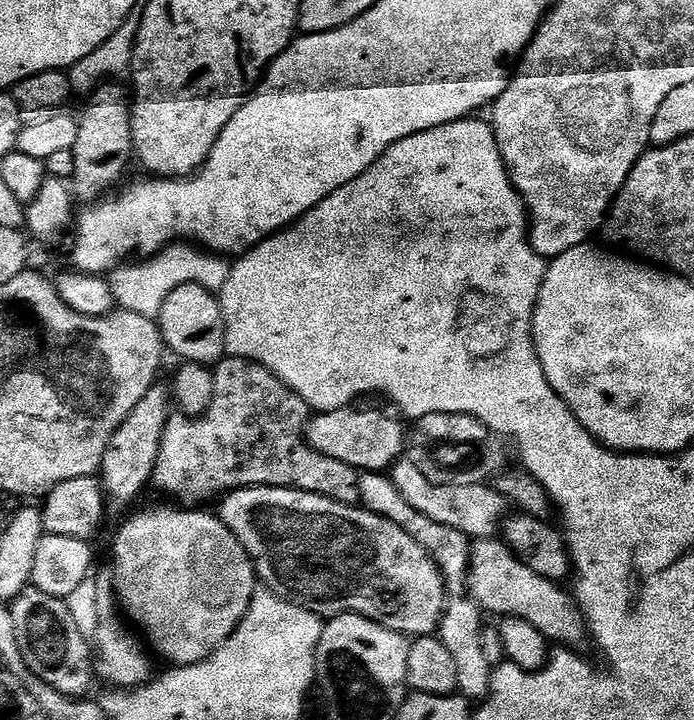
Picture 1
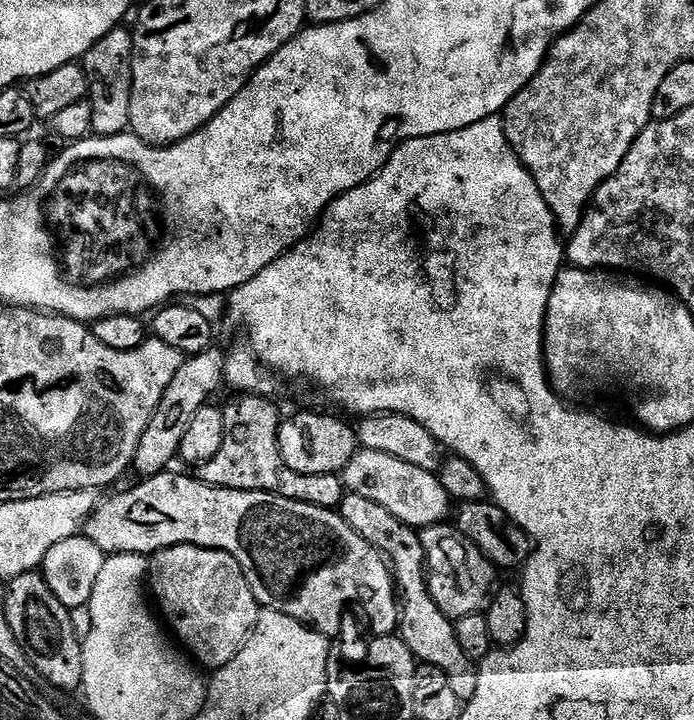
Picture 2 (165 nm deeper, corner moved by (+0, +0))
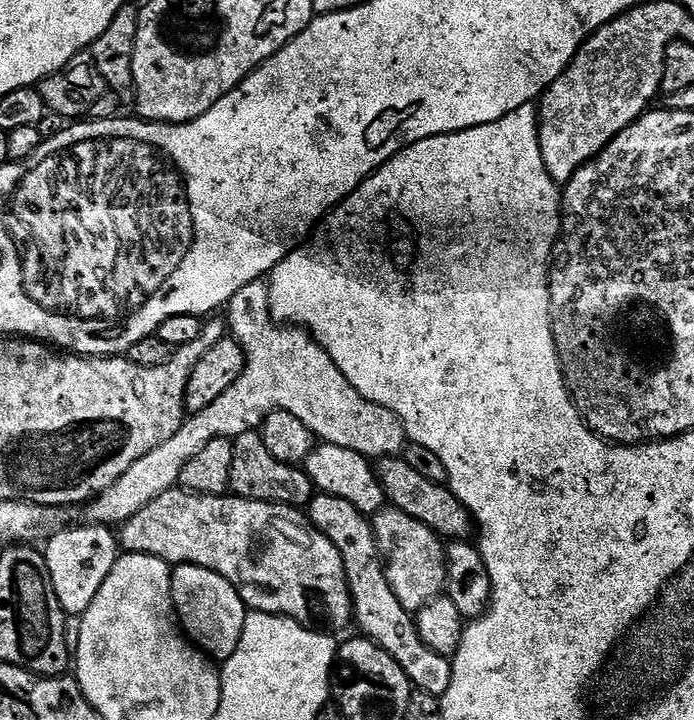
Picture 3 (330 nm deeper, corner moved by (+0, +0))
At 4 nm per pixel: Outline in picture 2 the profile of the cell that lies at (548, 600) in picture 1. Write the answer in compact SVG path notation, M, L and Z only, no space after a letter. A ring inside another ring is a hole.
M448 522L431 524L420 532L420 541L428 577L428 593L434 598L438 610L442 610L442 614L455 622L466 614L483 613L487 609L497 587L498 569L484 557L478 546L474 546L462 535L459 527L452 525L451 528L450 525Z

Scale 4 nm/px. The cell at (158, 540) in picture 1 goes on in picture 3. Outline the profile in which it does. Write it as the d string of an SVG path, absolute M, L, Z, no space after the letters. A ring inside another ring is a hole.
M177 564L172 568L172 597L176 603L176 614L188 637L201 652L213 661L223 662L238 650L238 642L242 642L242 626L246 626L249 609L238 594L238 590L229 580L222 578L214 570L206 570L197 564Z

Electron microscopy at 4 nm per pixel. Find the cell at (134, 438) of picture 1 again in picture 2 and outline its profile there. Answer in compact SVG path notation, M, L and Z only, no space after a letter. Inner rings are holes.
M213 346L202 350L197 356L189 356L184 361L184 365L174 374L174 382L166 386L166 394L162 394L162 402L150 418L150 426L142 434L142 440L138 442L138 450L132 459L132 468L140 471L141 477L147 478L157 476L158 473L165 471L168 464L173 459L179 457L182 438L186 435L190 421L198 410L209 407L212 395L224 384L224 358L226 352L222 347Z

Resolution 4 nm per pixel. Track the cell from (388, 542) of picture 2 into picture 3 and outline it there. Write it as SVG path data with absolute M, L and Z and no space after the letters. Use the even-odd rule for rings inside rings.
M325 492L313 495L306 505L306 515L317 530L326 534L334 546L338 546L338 554L342 554L342 562L348 579L348 589L352 595L352 614L355 627L360 627L365 637L386 655L410 678L413 689L425 692L437 698L443 698L446 690L450 690L452 681L451 659L426 646L416 629L413 613L406 611L402 602L394 598L394 590L390 590L390 582L384 573L384 562L380 555L380 547L372 529L372 520L358 510L358 506L350 506L346 498L334 498Z

